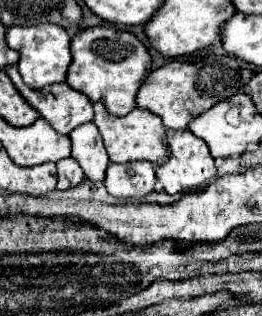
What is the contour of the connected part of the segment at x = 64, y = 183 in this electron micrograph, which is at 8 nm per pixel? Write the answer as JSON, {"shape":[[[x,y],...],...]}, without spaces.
{"shape":[[[64,158],[56,166],[58,166],[58,184],[56,184],[58,190],[68,190],[72,186],[78,186],[84,180],[84,172],[76,160]]]}

